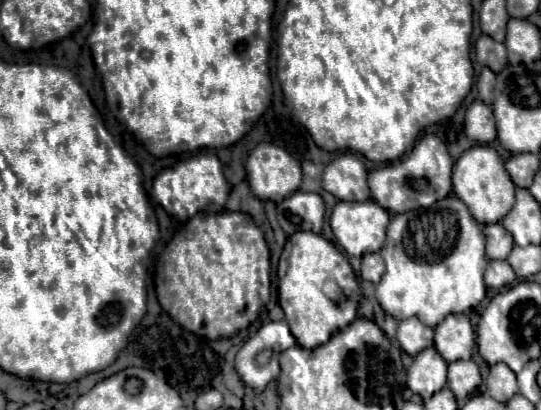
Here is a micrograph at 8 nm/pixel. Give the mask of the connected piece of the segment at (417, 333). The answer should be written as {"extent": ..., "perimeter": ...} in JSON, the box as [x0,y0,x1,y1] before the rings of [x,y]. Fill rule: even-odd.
{"extent":[397,318,433,356],"perimeter":[[[407,318],[399,322],[397,328],[397,342],[401,348],[409,354],[415,356],[419,350],[425,350],[427,346],[433,346],[433,328],[425,326],[419,318]]]}

